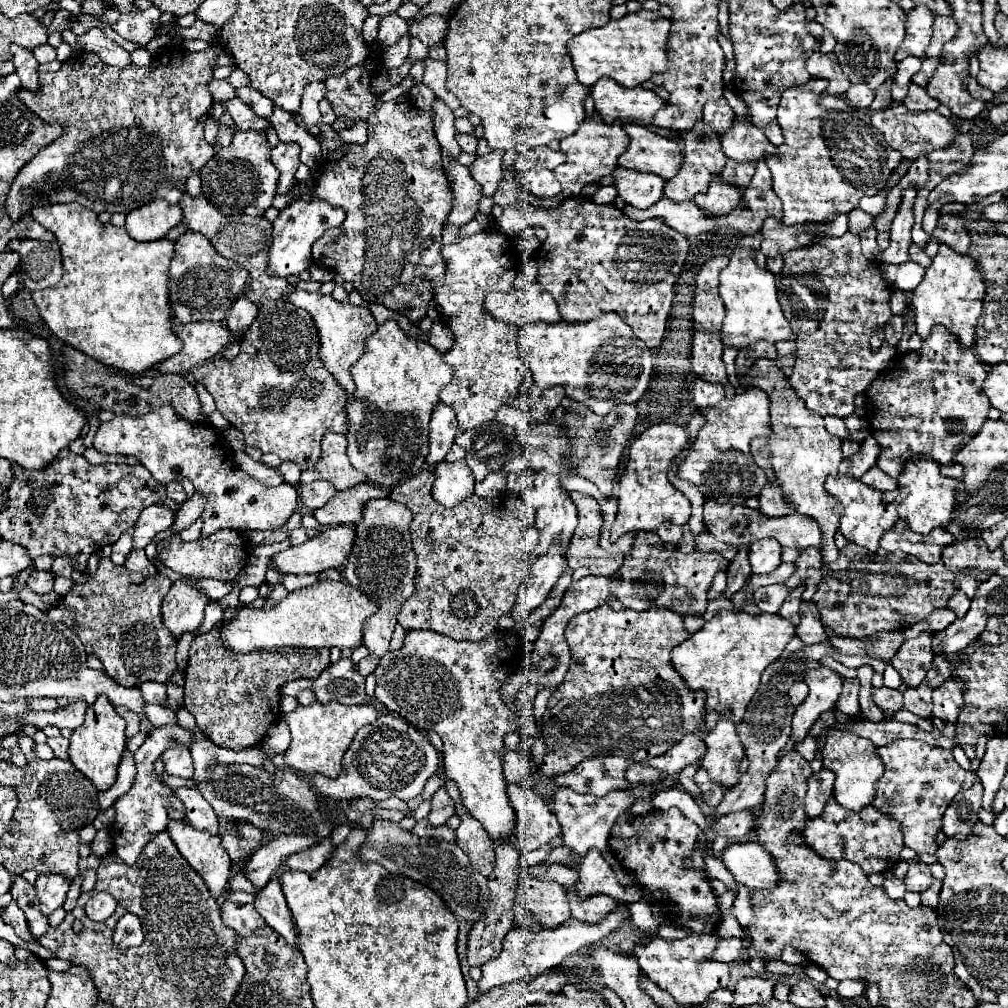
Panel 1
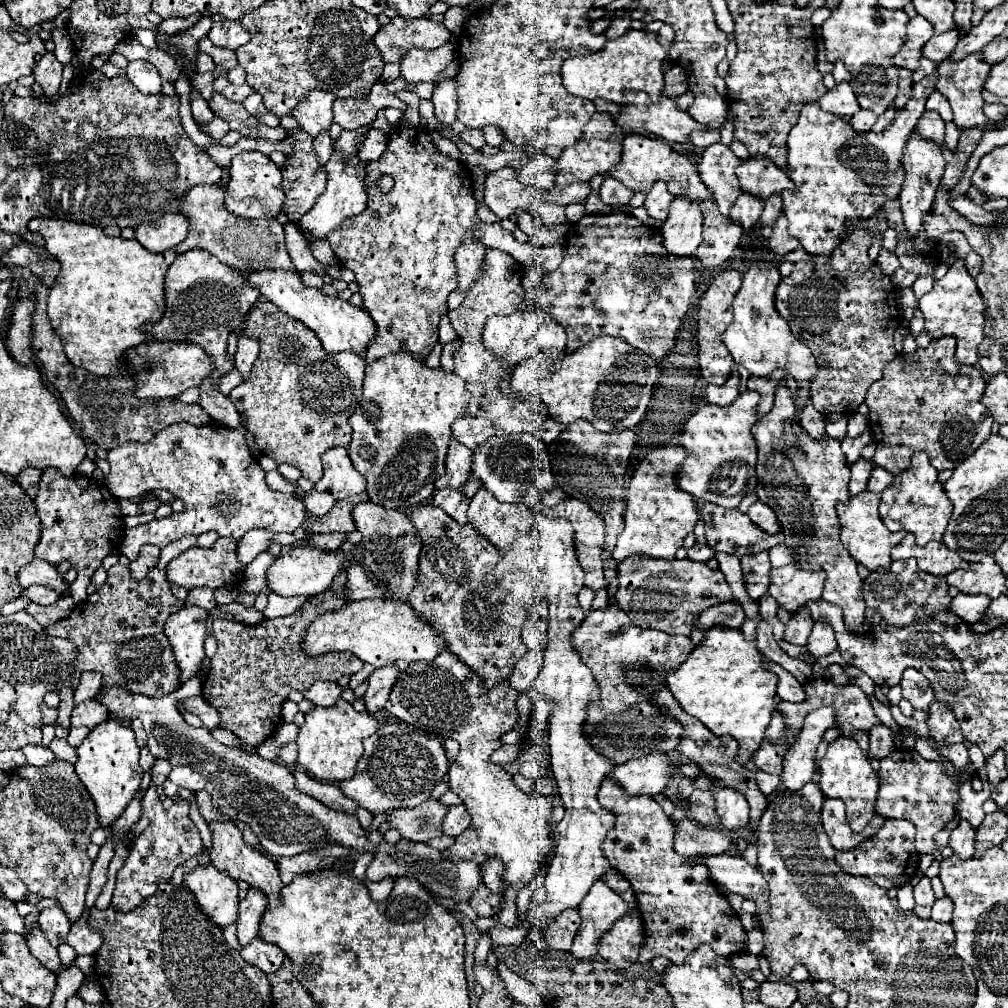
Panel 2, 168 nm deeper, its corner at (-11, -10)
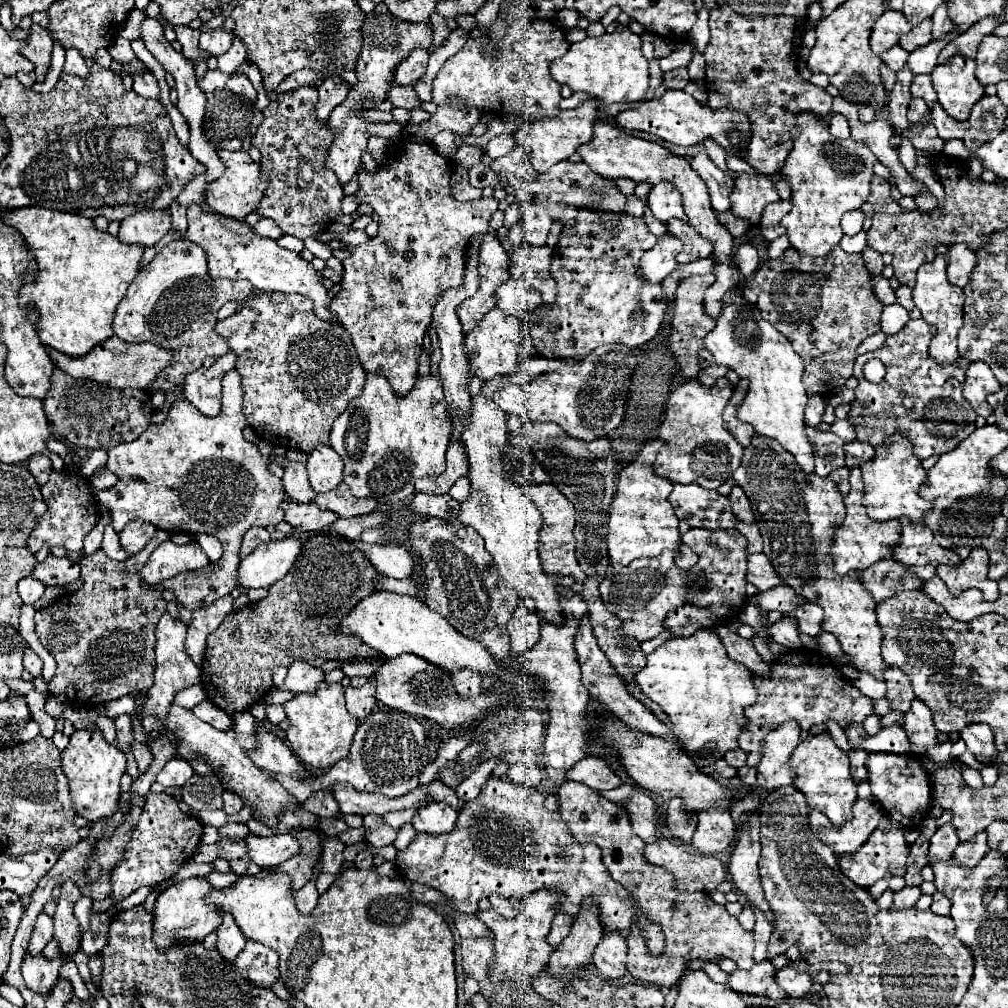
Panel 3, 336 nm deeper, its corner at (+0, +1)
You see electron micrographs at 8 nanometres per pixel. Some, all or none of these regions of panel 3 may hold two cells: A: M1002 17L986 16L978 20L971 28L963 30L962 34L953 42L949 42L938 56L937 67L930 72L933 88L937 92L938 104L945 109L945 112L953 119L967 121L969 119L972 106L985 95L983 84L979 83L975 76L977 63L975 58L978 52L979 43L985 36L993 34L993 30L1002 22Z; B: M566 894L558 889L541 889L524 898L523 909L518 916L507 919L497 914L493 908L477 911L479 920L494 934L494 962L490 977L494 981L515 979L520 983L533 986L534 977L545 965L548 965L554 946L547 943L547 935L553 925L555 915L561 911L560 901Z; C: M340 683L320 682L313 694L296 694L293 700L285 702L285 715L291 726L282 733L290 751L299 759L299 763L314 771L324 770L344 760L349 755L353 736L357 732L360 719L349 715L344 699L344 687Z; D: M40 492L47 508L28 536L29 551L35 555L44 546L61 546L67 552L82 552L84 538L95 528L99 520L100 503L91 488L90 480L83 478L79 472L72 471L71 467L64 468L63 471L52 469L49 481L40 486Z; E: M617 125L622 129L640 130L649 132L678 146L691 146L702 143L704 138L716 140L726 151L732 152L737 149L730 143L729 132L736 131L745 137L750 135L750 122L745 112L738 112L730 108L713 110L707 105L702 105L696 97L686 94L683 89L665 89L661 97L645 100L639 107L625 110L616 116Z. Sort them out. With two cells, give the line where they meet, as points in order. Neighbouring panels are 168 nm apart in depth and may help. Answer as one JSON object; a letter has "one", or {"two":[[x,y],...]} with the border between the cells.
{"A":{"two":[[974,59],[965,55],[954,54],[947,62],[938,64]]},"B":"one","C":"one","D":"one","E":"one"}

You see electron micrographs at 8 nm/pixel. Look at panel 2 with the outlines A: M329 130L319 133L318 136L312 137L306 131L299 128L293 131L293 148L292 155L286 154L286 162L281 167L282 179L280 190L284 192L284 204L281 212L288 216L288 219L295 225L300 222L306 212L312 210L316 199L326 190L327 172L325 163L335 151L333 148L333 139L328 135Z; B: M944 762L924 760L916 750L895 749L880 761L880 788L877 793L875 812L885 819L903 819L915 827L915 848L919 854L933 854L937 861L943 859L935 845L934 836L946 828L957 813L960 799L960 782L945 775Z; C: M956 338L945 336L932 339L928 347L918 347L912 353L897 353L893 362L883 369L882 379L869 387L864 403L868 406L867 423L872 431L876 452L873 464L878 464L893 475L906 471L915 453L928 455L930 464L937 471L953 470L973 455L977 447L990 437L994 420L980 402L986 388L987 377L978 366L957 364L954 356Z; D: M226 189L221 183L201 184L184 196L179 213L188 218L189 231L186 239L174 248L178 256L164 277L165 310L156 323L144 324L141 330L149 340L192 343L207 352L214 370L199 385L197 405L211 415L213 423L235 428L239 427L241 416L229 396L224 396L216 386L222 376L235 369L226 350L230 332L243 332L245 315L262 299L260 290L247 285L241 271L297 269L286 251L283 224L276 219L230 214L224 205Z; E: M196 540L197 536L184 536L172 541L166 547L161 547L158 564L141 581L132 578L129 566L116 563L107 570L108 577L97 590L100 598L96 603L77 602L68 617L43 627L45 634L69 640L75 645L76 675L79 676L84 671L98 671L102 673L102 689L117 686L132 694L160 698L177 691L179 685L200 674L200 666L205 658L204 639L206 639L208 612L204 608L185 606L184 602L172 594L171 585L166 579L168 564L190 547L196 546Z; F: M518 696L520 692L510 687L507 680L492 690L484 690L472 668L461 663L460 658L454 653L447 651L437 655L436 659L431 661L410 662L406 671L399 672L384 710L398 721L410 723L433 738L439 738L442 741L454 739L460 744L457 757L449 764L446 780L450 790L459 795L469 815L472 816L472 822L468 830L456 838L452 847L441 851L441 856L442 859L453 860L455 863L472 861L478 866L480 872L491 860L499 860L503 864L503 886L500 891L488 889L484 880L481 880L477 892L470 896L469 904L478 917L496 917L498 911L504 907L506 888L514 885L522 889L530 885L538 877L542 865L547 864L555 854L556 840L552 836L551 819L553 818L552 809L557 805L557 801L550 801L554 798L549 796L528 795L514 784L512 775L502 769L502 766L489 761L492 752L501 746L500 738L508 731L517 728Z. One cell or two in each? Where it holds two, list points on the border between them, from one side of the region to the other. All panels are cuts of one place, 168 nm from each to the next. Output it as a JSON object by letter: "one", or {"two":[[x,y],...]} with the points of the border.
{"A":{"two":[[314,137],[312,141],[313,150],[317,159],[324,164]]},"B":"one","C":"one","D":{"two":[[178,254],[189,248],[204,248],[222,262],[240,272]]},"E":{"two":[[184,606],[174,612],[163,625],[163,634],[175,659],[178,685]]},"F":"one"}

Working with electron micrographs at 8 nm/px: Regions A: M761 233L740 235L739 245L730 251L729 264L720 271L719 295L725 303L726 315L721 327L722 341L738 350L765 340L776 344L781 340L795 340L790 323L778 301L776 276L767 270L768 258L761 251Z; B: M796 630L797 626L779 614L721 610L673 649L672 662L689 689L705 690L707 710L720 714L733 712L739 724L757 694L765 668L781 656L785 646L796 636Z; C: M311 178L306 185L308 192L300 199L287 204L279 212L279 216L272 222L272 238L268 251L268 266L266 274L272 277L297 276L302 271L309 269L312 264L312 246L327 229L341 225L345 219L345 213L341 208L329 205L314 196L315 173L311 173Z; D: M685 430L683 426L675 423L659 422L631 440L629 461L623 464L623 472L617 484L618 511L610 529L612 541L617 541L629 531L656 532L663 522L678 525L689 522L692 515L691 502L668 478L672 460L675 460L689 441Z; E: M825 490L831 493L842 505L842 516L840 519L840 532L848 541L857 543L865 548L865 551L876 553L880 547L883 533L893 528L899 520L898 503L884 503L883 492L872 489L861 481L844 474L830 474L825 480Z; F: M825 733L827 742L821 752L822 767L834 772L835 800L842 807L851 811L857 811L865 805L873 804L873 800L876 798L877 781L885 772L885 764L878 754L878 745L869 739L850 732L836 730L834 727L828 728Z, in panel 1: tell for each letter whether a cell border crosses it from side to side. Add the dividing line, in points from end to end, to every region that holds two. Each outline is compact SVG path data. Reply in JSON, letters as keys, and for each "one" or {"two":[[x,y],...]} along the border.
{"A":"one","B":"one","C":"one","D":"one","E":"one","F":"one"}

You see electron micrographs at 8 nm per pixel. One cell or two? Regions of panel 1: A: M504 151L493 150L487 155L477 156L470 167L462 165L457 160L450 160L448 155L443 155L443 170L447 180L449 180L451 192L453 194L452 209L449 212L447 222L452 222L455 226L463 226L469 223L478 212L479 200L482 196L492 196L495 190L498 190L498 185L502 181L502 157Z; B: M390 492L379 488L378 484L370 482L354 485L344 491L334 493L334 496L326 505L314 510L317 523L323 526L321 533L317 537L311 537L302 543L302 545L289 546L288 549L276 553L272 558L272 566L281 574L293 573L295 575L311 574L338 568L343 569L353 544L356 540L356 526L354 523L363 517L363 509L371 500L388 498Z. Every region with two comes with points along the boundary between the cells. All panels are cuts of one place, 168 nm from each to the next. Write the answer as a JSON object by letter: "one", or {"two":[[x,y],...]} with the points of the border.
{"A":{"two":[[469,167],[470,175],[480,186],[482,195]]},"B":{"two":[[353,523],[347,522],[323,526]]}}

